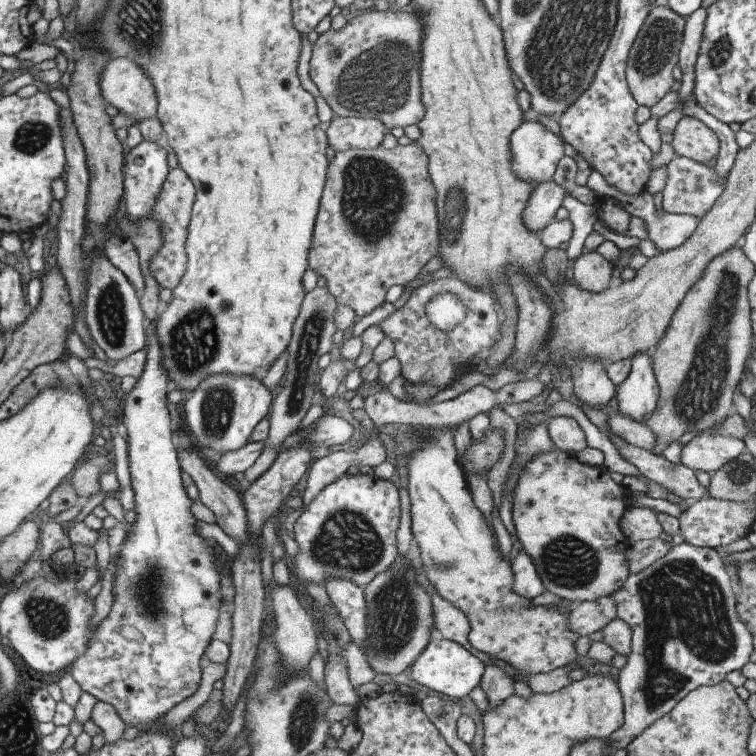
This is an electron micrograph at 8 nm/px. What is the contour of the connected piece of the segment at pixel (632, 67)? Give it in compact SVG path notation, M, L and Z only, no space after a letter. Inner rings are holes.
M657 5L647 13L629 49L624 72L629 92L639 106L650 109L671 90L674 81L671 69L678 63L677 51L680 47L684 22L684 18L667 6Z

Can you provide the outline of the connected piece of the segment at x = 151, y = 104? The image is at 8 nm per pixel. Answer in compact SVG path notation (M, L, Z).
M129 59L109 60L104 67L101 67L97 80L101 98L106 104L117 108L119 114L134 118L136 120L135 126L143 119L152 119L156 116L156 98L153 85L147 75Z

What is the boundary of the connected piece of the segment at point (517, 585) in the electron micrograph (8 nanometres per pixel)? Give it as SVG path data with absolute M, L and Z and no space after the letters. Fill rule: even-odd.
M518 551L510 563L513 573L512 589L520 596L534 599L545 591L544 584L532 563L532 558L524 551Z

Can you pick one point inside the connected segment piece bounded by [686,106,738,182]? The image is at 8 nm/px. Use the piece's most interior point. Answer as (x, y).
(727, 148)

